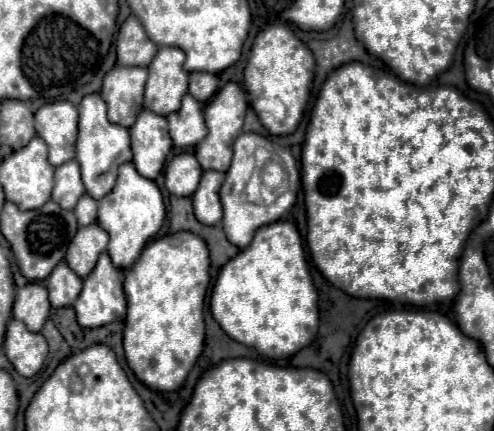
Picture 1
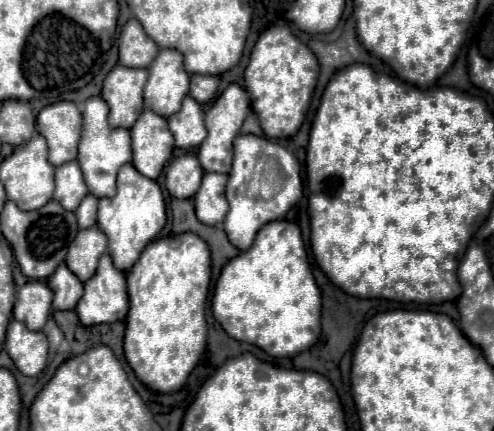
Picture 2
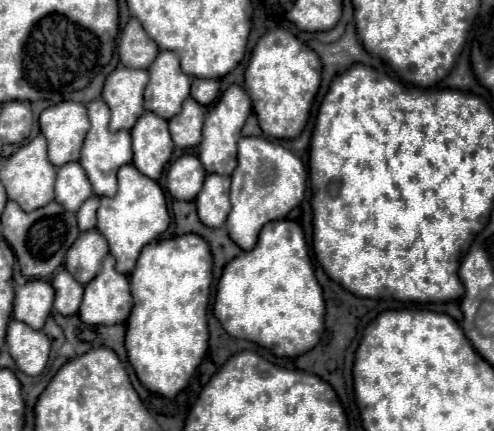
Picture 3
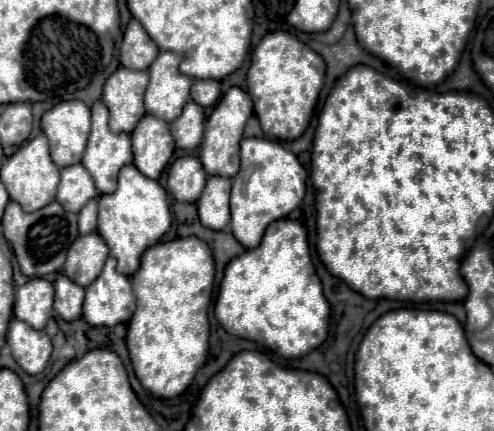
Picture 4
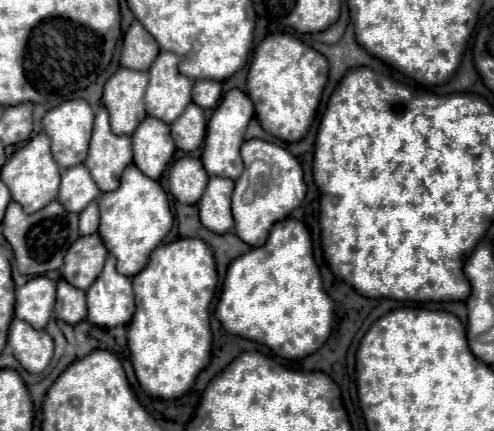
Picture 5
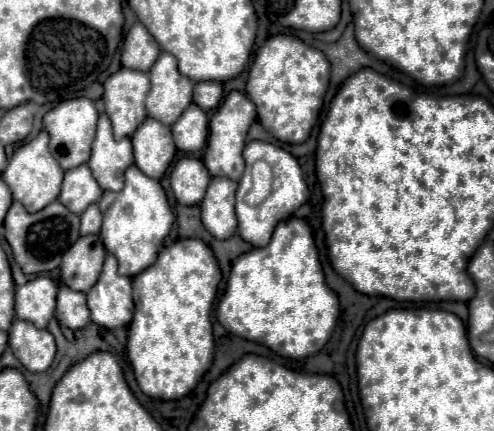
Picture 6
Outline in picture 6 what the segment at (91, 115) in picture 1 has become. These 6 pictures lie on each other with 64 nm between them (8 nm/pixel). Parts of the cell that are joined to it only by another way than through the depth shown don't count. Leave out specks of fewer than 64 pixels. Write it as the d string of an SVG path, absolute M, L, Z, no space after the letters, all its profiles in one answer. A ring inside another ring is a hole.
M100 114L96 138L92 144L92 156L88 166L102 190L120 190L124 186L124 170L132 164L130 138L116 140L108 114Z

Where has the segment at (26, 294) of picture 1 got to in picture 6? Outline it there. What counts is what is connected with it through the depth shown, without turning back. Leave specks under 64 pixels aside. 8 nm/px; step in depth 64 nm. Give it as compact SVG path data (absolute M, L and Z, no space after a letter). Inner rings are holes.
M36 276L16 288L16 318L46 328L56 310L58 284L46 276Z

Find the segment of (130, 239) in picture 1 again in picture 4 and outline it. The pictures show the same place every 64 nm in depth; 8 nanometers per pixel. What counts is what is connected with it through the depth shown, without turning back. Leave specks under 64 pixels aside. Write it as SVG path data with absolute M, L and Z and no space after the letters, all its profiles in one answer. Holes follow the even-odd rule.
M126 164L120 170L116 192L104 194L98 200L98 232L104 236L110 254L118 260L116 270L124 276L136 272L144 248L156 244L168 232L170 224L172 216L164 188L156 180L148 180L142 172L136 172L134 164Z

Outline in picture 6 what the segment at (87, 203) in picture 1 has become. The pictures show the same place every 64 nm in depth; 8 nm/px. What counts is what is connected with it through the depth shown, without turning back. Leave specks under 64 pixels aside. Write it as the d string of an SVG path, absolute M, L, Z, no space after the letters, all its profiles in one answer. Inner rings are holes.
M96 204L88 206L88 208L80 214L80 220L82 220L82 224L80 224L80 232L82 232L82 234L92 234L92 232L98 234L98 232L100 232L102 214L100 214L100 210L98 210Z

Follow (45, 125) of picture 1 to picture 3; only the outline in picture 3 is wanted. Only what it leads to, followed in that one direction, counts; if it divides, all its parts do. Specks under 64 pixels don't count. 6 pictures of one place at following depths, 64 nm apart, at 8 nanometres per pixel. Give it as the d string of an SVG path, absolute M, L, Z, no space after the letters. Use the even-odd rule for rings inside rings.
M60 102L46 108L40 118L40 132L48 140L48 160L54 166L78 160L80 146L88 132L86 106L78 102Z

